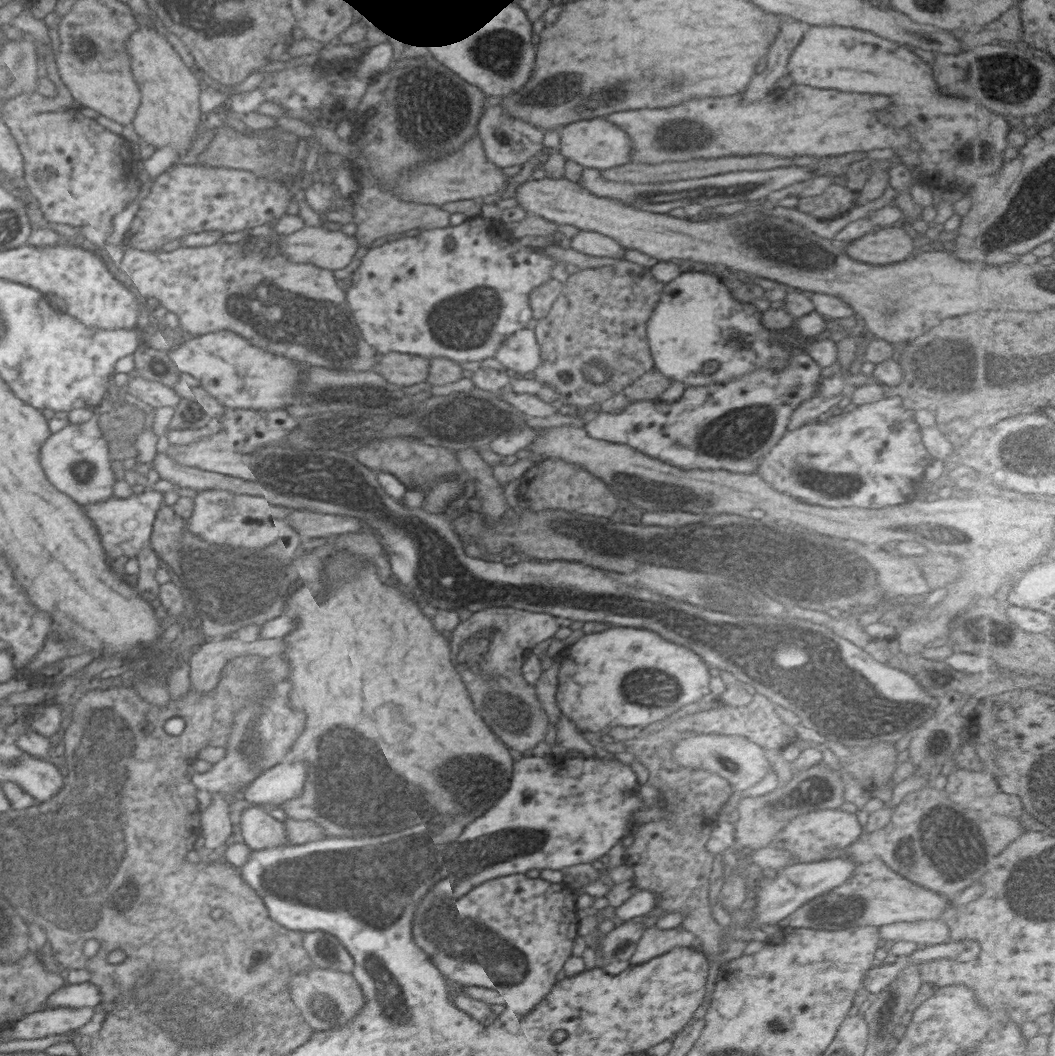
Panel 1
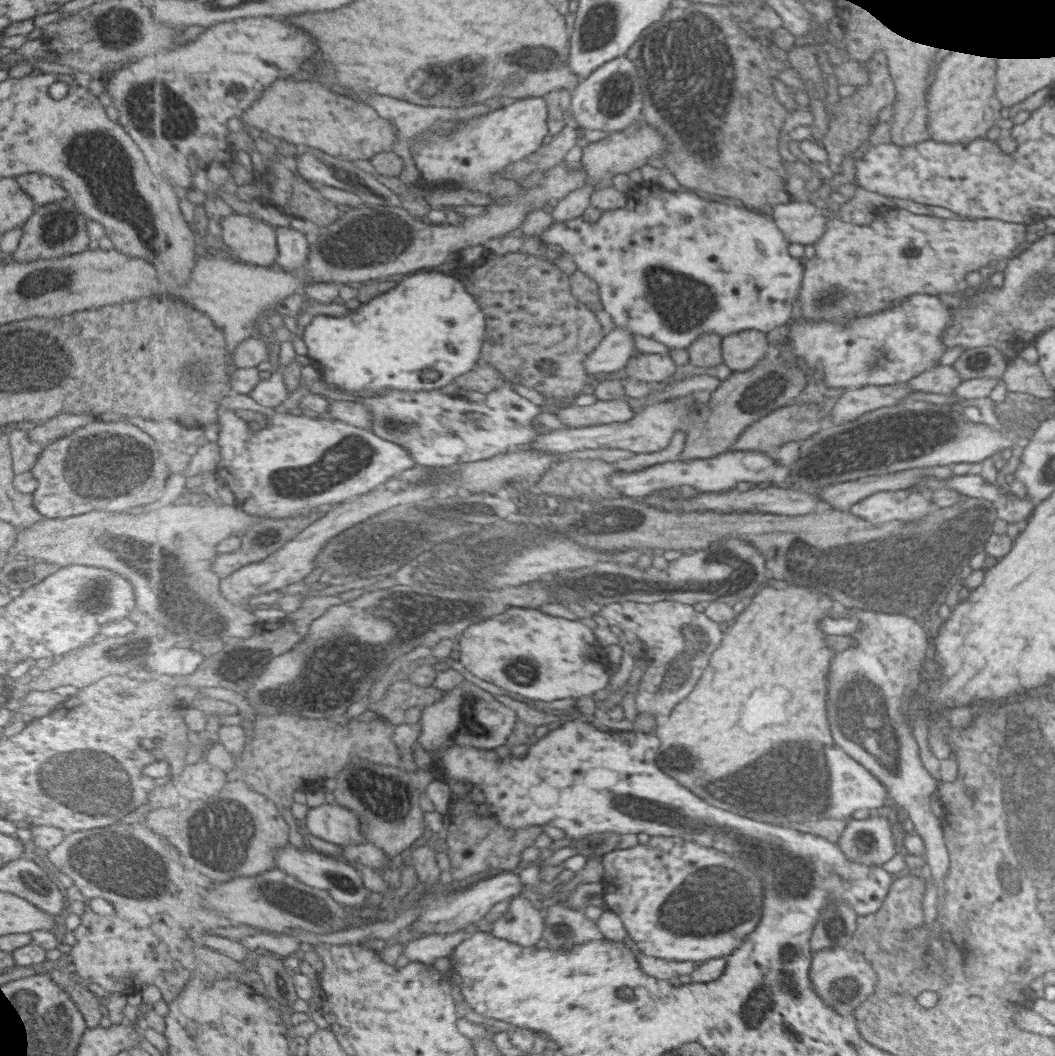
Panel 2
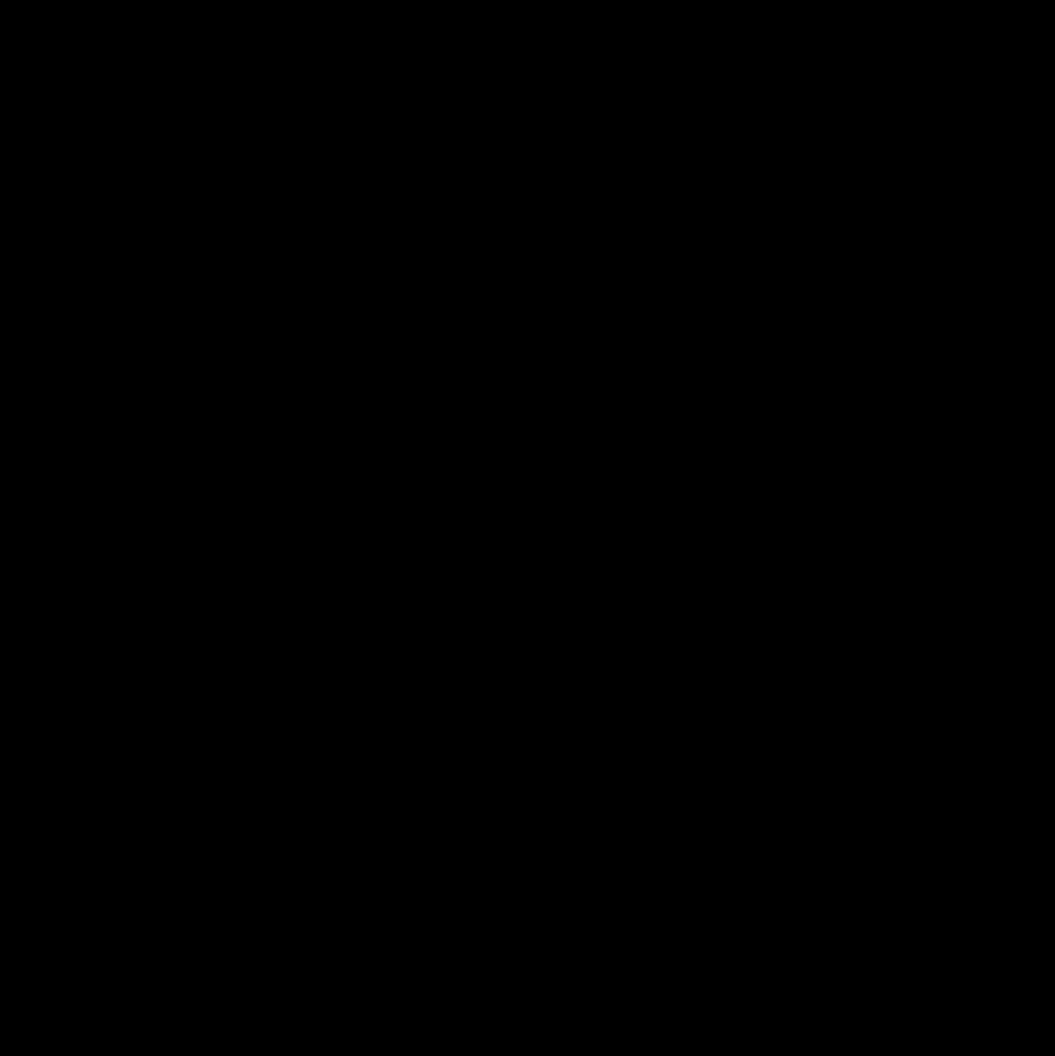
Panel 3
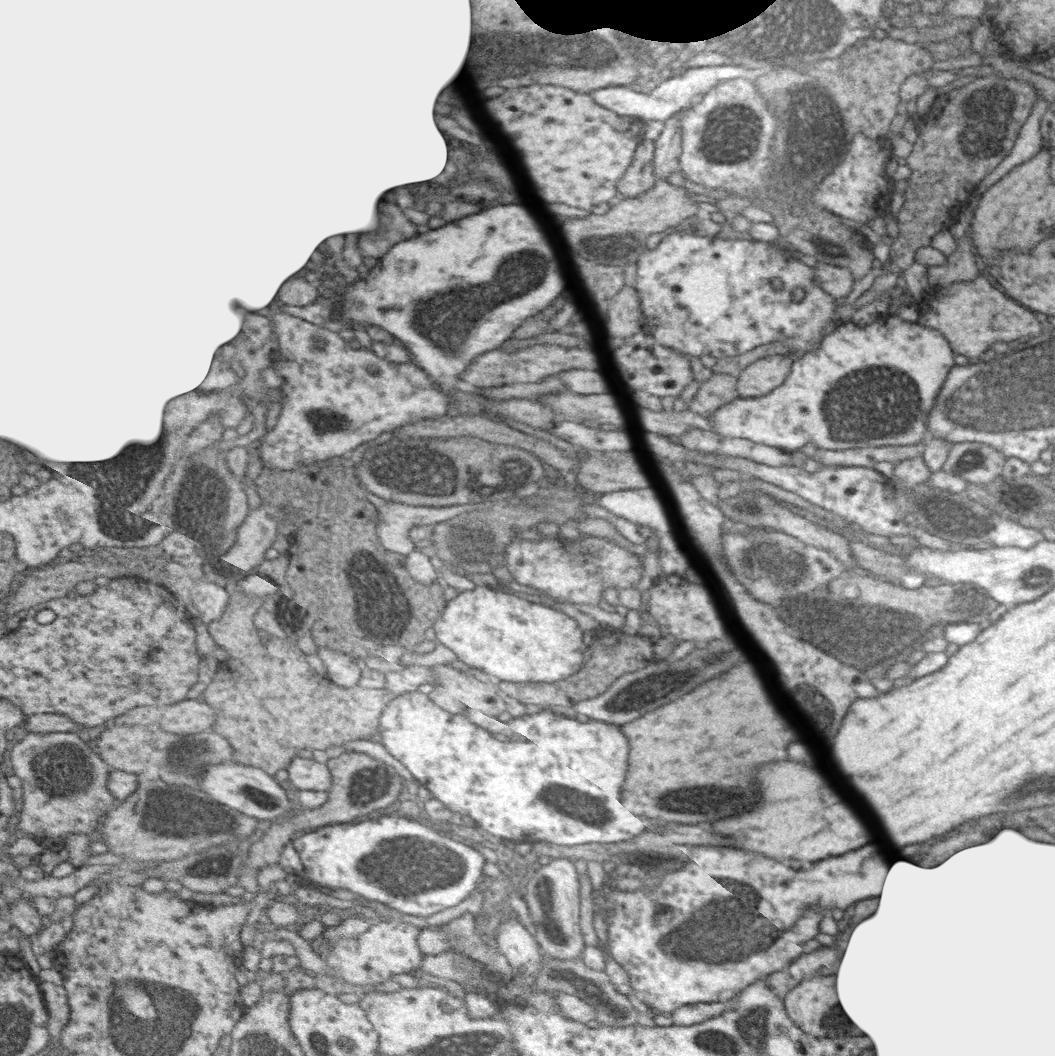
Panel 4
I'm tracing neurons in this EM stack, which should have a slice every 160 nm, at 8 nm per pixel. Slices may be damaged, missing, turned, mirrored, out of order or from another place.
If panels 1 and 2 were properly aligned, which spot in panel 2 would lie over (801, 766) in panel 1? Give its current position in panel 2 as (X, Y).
(361, 745)

